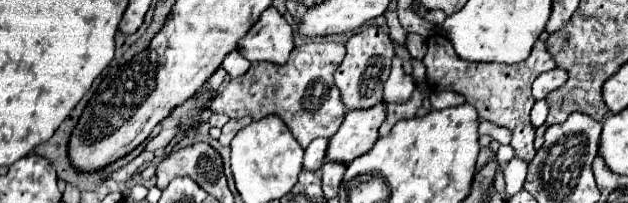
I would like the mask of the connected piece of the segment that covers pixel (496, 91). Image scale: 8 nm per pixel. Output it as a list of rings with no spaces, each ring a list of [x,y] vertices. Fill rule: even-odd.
[[[432,34],[426,40],[426,44],[428,44],[428,52],[422,58],[422,62],[426,66],[428,86],[434,90],[452,90],[462,94],[472,106],[476,106],[480,118],[496,126],[510,128],[514,134],[512,146],[516,150],[516,156],[524,160],[532,160],[536,150],[534,150],[534,126],[530,124],[530,110],[534,106],[530,86],[540,72],[552,70],[556,66],[552,56],[546,50],[546,44],[538,40],[530,56],[524,62],[518,62],[514,66],[506,66],[500,62],[466,62],[458,58],[452,42],[440,34]]]

